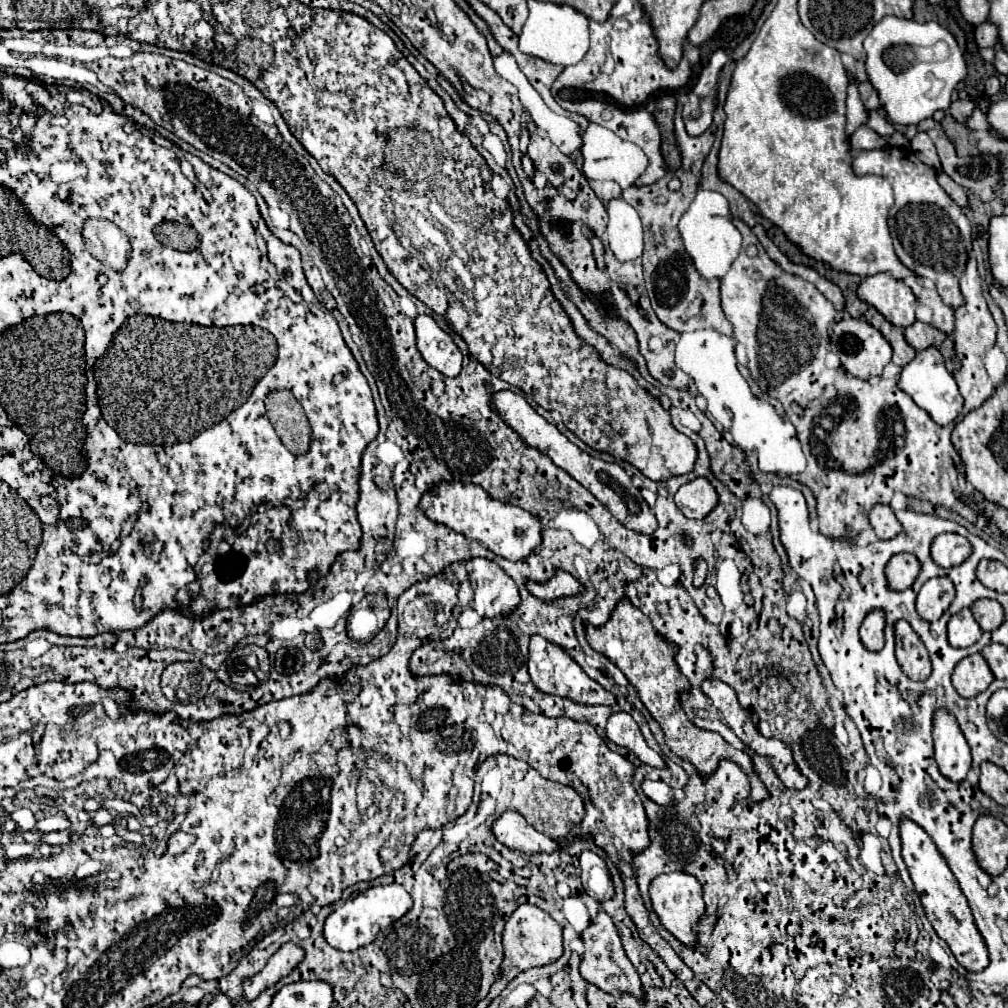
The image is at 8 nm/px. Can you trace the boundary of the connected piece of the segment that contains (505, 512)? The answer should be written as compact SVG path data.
M441 482L435 490L427 492L421 500L421 508L425 514L441 522L455 532L465 534L467 538L473 538L481 544L485 544L491 552L507 558L507 560L523 560L527 558L535 546L541 544L541 526L539 520L521 510L519 506L511 506L499 500L493 500L487 496L487 492L473 484L461 484L461 482Z

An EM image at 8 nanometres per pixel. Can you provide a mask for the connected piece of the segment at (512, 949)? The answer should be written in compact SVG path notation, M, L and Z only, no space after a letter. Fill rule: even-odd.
M523 904L513 912L509 922L505 924L503 948L505 948L503 958L527 958L527 970L535 968L535 966L551 964L563 954L561 926L541 908L531 906L531 904Z

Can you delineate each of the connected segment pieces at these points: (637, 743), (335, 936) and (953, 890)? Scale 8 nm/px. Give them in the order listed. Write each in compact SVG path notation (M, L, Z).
M627 712L611 714L611 718L607 722L607 738L611 742L615 742L619 746L625 746L631 752L635 752L641 762L645 762L649 766L655 766L655 768L665 768L663 758L653 748L647 746L645 738L639 730L639 724L633 720L631 714L627 714Z
M389 884L389 886L373 886L367 892L359 894L353 900L347 900L343 906L337 906L327 922L325 922L325 940L341 950L341 952L353 952L361 946L371 944L377 938L377 932L399 920L403 914L407 914L413 908L413 900L409 892L401 884Z
M901 818L899 836L901 836L901 856L907 864L909 876L915 884L915 892L919 894L919 900L925 908L931 926L935 928L939 938L943 938L949 944L953 956L961 966L965 966L969 972L983 970L989 964L989 952L985 950L985 942L973 922L969 904L965 902L965 896L961 894L961 888L957 886L957 880L953 878L953 872L949 870L945 858L941 858L935 842L917 822L909 818Z

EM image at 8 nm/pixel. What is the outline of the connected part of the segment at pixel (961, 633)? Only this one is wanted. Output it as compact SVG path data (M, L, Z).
M971 608L961 610L959 614L955 614L949 620L949 644L953 648L967 648L971 644L975 644L981 638L983 630L977 624L977 620L973 618Z

